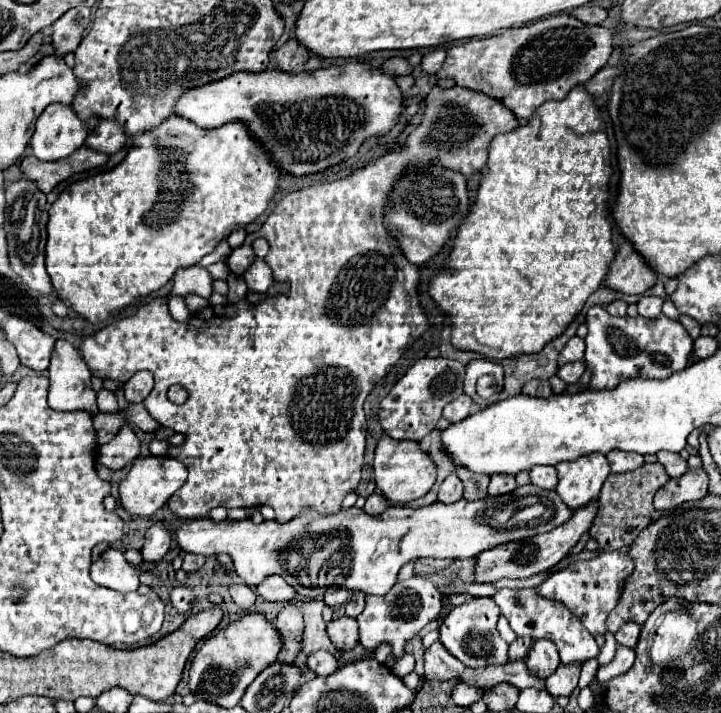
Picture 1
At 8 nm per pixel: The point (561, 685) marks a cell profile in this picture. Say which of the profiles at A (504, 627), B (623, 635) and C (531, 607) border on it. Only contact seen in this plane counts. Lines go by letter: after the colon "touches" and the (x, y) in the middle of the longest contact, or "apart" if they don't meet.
A: apart
B: apart
C: touches (570, 664)

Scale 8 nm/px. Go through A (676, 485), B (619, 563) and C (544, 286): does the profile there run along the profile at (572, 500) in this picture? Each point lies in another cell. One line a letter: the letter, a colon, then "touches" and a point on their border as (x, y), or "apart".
A: apart
B: apart
C: apart

